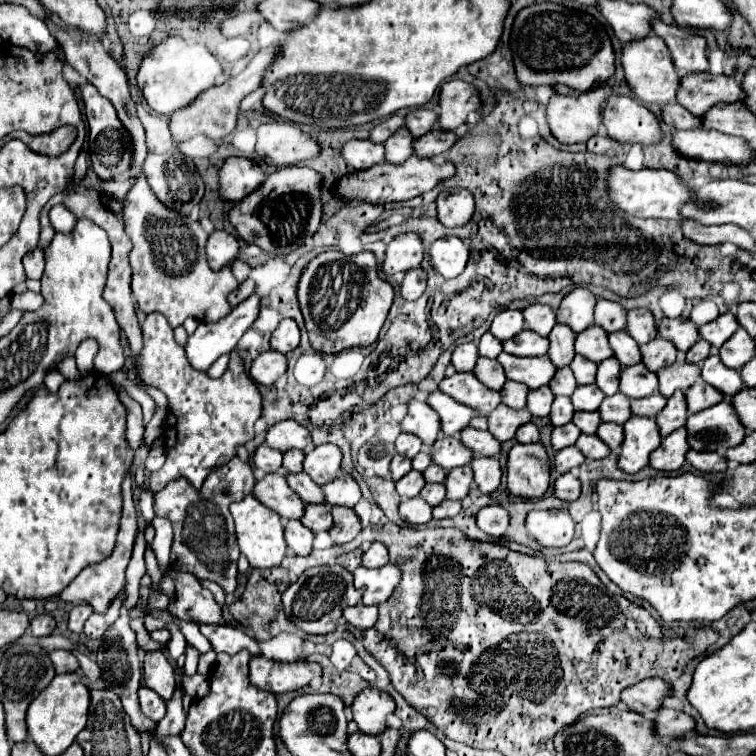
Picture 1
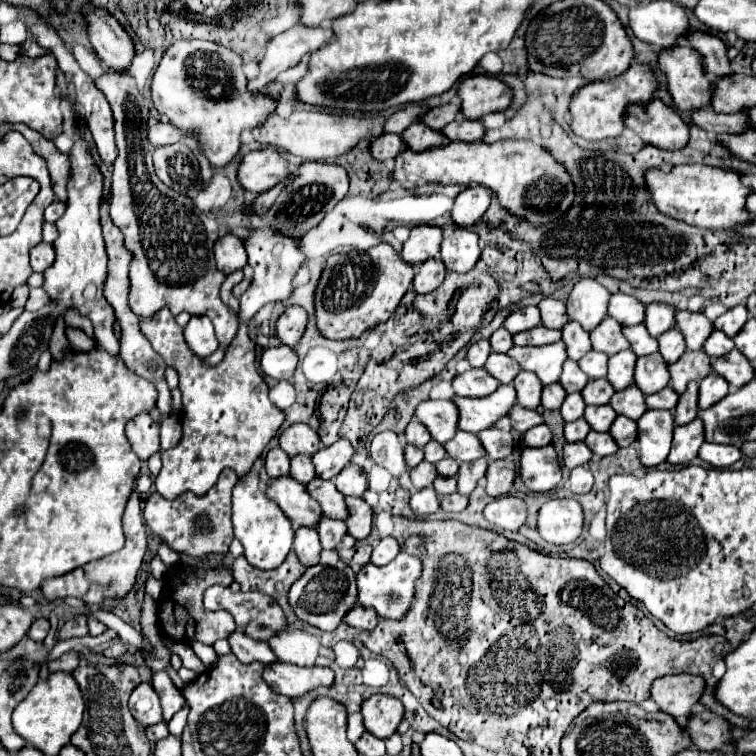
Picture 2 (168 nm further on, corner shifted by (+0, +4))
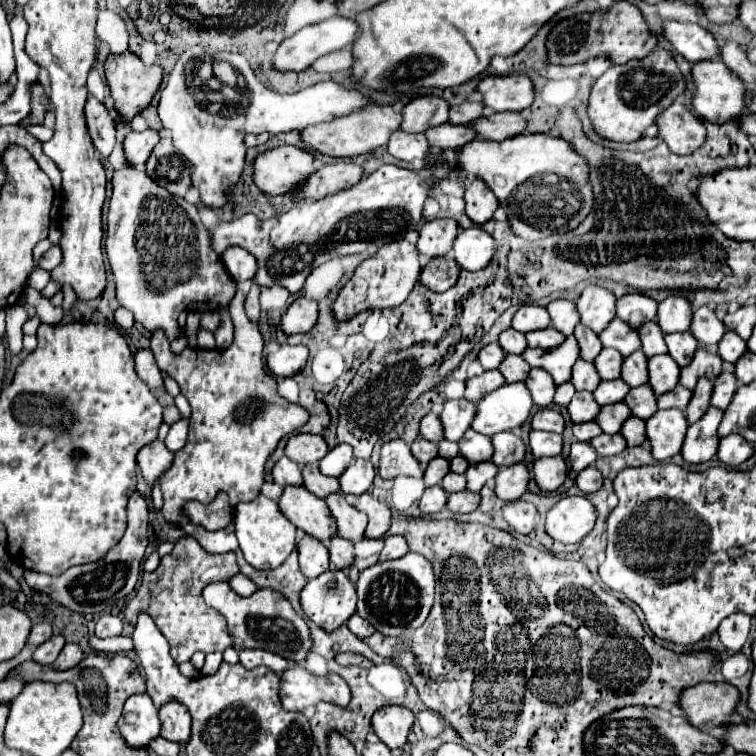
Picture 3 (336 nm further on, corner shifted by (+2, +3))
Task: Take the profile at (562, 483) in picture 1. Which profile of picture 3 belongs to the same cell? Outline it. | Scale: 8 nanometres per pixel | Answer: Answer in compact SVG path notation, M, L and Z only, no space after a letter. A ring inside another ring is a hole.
M591 465L589 469L577 473L575 485L577 485L583 493L593 493L593 491L597 491L597 489L603 485L603 479L601 479L601 473Z

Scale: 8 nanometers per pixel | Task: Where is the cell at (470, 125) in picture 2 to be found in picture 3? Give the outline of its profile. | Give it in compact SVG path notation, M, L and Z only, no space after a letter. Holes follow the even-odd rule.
M505 111L505 113L485 113L477 123L467 123L477 131L481 139L501 141L507 137L515 137L517 133L525 131L525 119L519 113Z

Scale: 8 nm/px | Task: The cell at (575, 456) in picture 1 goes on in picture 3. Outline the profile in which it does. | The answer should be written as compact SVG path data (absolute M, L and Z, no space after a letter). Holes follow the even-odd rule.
M575 441L571 445L571 467L573 467L573 471L581 471L581 469L593 465L595 459L597 459L597 453L589 443Z

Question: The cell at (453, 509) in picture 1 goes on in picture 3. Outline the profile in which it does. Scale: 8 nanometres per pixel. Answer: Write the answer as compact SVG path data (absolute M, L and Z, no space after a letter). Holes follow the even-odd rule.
M469 491L451 493L447 499L447 509L453 513L471 513L477 509L479 499L481 499L479 493L469 493Z

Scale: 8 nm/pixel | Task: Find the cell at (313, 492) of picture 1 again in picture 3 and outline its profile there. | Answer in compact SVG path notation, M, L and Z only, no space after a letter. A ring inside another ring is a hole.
M337 491L337 495L329 495L329 499L325 499L325 503L337 521L337 535L341 535L353 543L361 541L363 531L367 527L367 515L357 511L355 507L351 507L345 501L345 495L339 491Z

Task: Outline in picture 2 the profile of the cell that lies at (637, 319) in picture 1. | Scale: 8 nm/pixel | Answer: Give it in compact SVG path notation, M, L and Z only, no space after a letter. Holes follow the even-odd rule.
M649 304L645 312L645 326L651 336L661 336L663 332L671 330L675 326L675 306L669 304Z

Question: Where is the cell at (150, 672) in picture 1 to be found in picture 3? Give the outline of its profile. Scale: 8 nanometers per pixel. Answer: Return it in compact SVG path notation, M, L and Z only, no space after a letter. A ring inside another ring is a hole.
M169 699L169 703L161 705L159 719L161 719L161 737L177 743L189 741L191 717L183 703L177 703L177 699Z

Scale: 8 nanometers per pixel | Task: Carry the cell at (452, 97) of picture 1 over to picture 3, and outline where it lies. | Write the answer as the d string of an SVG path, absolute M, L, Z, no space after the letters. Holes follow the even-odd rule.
M487 75L479 81L477 91L483 95L485 107L491 107L493 111L521 111L533 103L533 85L525 75L505 75L505 77Z

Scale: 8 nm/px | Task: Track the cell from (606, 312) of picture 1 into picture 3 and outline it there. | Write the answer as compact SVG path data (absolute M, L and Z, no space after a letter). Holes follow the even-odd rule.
M627 293L621 299L617 299L617 317L623 323L629 323L629 327L633 329L641 327L641 323L655 319L655 315L657 315L657 301L653 301L647 295Z

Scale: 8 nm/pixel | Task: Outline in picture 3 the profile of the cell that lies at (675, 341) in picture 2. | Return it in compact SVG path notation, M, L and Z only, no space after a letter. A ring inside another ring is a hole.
M685 331L685 333L669 333L669 335L665 335L665 343L667 343L669 355L675 359L675 363L679 367L689 365L689 359L693 357L693 353L697 349L697 341L689 331Z

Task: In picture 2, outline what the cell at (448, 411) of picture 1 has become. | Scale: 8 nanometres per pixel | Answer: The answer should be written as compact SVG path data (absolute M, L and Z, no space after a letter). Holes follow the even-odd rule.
M503 384L485 398L453 398L459 408L459 428L467 432L481 432L491 428L499 418L507 416L517 402L513 384Z

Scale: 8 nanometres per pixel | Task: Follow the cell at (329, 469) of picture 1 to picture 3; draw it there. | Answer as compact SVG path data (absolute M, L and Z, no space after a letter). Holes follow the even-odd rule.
M345 443L337 445L335 449L331 449L321 461L319 461L319 469L323 475L329 477L339 477L349 465L353 463L353 449Z

